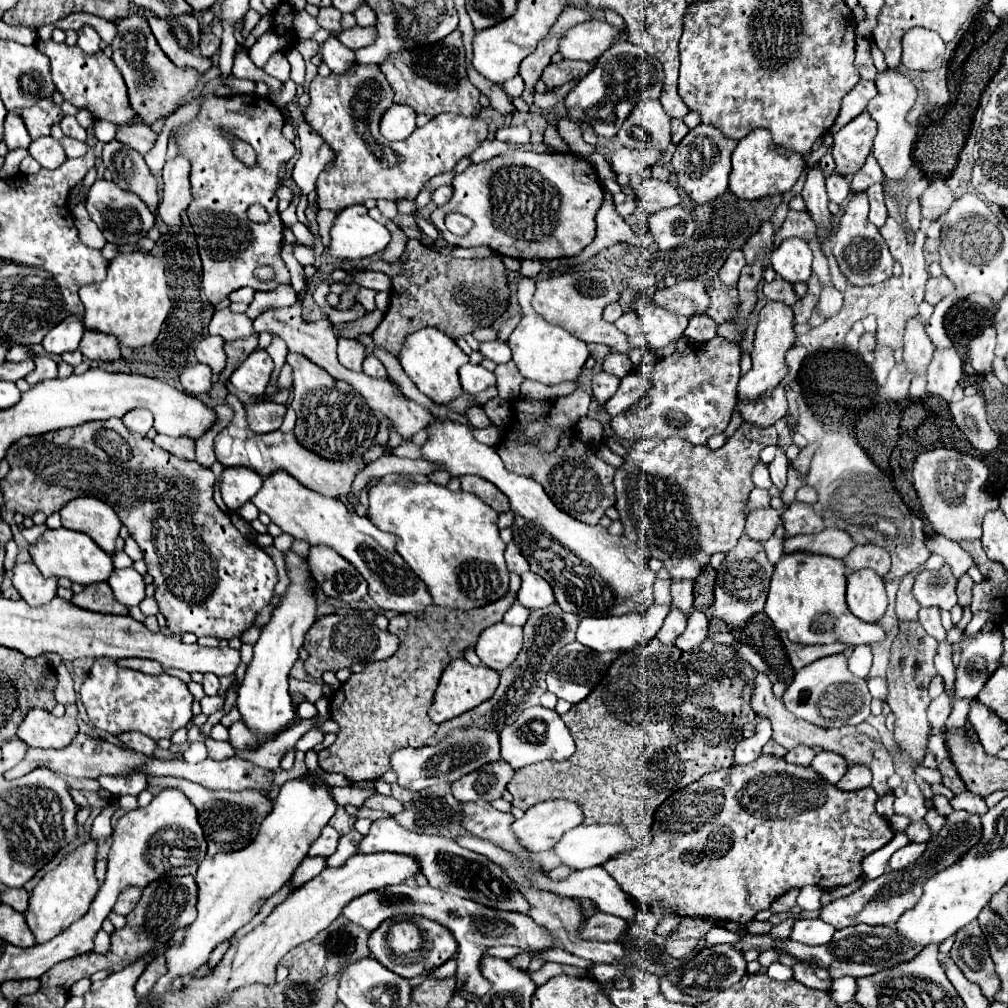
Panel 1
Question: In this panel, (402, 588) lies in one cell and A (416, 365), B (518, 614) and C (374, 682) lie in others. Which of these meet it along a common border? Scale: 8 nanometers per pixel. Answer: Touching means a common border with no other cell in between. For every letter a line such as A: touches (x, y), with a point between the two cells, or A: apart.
A: apart
B: apart
C: touches (414, 613)

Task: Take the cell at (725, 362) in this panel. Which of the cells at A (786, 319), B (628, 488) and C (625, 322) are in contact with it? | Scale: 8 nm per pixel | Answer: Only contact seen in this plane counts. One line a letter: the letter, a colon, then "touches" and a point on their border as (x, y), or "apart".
A: touches (736, 388)
B: touches (671, 436)
C: apart

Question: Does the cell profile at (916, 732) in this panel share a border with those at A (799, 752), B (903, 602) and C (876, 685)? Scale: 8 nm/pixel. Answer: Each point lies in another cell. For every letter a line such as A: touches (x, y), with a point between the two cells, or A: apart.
A: apart
B: touches (908, 620)
C: touches (886, 696)

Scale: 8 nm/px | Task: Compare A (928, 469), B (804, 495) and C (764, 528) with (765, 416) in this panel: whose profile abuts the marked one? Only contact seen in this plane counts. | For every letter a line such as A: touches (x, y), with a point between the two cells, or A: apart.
A: apart
B: apart
C: apart

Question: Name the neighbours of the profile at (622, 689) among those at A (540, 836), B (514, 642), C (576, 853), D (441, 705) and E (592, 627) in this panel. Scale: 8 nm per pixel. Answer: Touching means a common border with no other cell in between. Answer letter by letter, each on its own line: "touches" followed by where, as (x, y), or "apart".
A: touches (560, 798)
B: apart
C: touches (614, 823)
D: apart
E: touches (629, 649)

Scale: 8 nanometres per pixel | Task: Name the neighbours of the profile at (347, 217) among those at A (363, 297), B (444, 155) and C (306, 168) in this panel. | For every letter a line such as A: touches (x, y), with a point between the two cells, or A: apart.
A: apart
B: touches (350, 205)
C: apart

